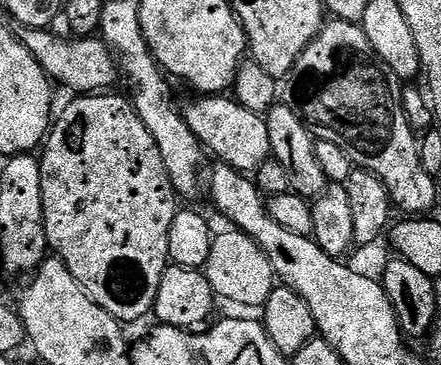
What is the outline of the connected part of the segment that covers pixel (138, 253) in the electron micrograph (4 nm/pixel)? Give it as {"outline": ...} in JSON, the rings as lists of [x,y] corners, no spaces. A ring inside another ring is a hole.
{"outline":[[[79,94],[74,97],[75,101],[64,110],[63,113],[58,113],[57,119],[52,123],[51,131],[47,133],[45,143],[41,148],[41,194],[43,195],[43,225],[45,226],[45,234],[47,235],[48,249],[58,259],[65,262],[65,266],[69,266],[69,274],[73,274],[73,278],[77,278],[77,282],[85,290],[85,294],[89,294],[89,298],[93,298],[93,302],[97,302],[97,306],[101,306],[101,310],[105,310],[109,314],[113,314],[113,318],[120,322],[128,322],[127,320],[139,320],[142,316],[150,317],[152,315],[155,303],[157,302],[157,290],[161,287],[161,278],[165,274],[165,270],[169,266],[171,255],[169,254],[169,226],[173,226],[173,218],[181,211],[180,201],[175,194],[175,187],[169,178],[169,174],[165,170],[165,162],[161,158],[161,150],[157,150],[157,142],[153,142],[153,134],[149,134],[149,130],[145,130],[145,122],[141,122],[141,118],[135,113],[134,103],[126,95],[111,96],[115,94]]]}

